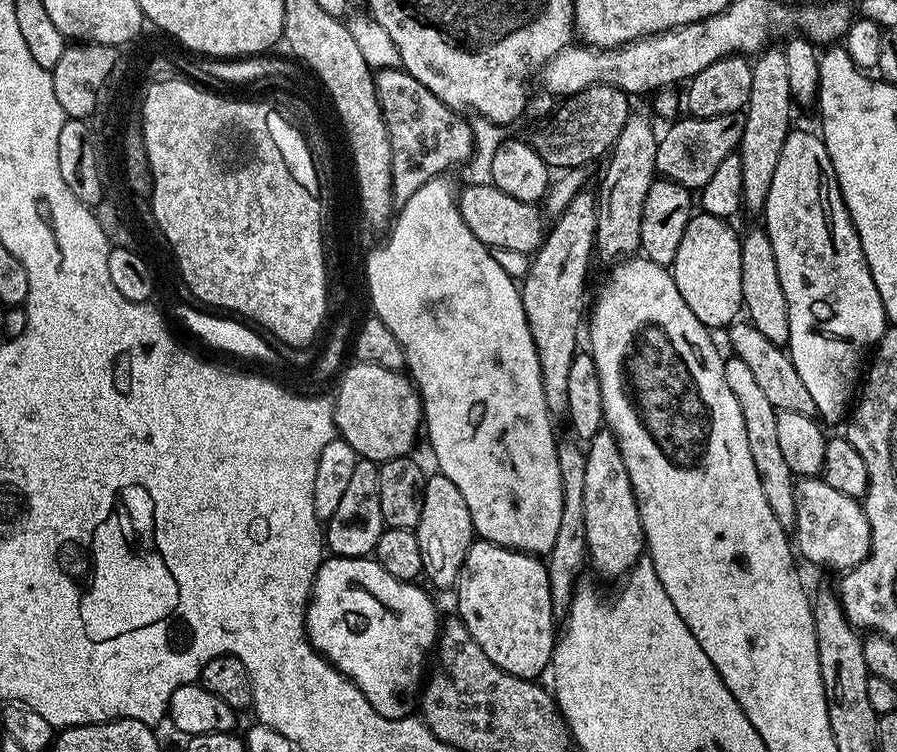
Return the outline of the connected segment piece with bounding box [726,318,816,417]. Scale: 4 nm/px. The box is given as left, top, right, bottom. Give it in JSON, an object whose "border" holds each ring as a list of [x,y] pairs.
{"border":[[[744,318],[737,319],[727,329],[726,335],[728,335],[728,344],[732,347],[731,355],[735,359],[746,362],[746,366],[754,373],[754,378],[758,381],[758,387],[766,393],[770,406],[774,406],[777,412],[816,416],[814,398],[810,398],[810,390],[806,390],[802,378],[798,378],[798,370],[794,370],[791,356],[781,345],[770,342],[770,338],[766,338],[759,332],[758,326],[749,324]]]}

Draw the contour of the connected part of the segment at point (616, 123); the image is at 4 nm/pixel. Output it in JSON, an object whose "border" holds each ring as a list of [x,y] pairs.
{"border":[[[597,86],[588,88],[585,92],[579,92],[567,97],[564,104],[556,112],[549,128],[540,128],[533,136],[530,136],[532,149],[546,162],[549,170],[567,170],[570,168],[584,168],[592,164],[596,159],[607,157],[611,152],[618,134],[622,134],[622,126],[626,122],[630,111],[630,96],[626,92],[617,92],[611,86]]]}

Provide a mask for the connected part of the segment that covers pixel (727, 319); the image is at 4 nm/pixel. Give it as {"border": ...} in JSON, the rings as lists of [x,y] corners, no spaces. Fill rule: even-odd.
{"border":[[[701,211],[693,215],[686,226],[686,234],[682,234],[682,242],[678,242],[678,254],[671,266],[671,274],[678,286],[678,294],[682,294],[686,306],[694,310],[694,318],[702,322],[709,330],[727,329],[741,315],[744,299],[742,298],[742,254],[740,253],[741,237],[731,228],[729,221],[723,216],[711,216]]]}

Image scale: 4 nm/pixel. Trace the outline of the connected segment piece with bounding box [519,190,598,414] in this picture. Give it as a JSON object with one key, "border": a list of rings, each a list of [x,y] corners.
{"border":[[[595,191],[579,192],[570,206],[566,206],[566,210],[555,217],[553,224],[556,225],[547,229],[544,243],[531,257],[528,272],[519,285],[526,322],[538,350],[546,406],[553,414],[568,411],[566,381],[570,378],[570,362],[574,362],[578,351],[576,343],[582,340],[580,319],[586,316],[584,287],[588,284],[588,267],[594,261],[597,207],[598,196]]]}

